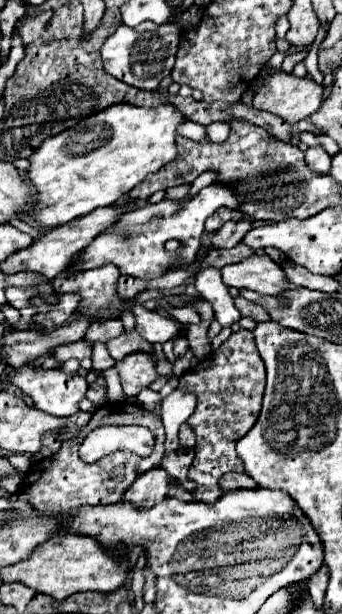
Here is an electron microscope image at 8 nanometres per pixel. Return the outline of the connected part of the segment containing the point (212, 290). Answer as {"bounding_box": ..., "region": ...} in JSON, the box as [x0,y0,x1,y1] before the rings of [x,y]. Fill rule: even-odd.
{"bounding_box":[195,266,241,326],"region":[[[205,266],[197,270],[195,274],[195,288],[197,292],[213,306],[215,318],[221,326],[231,326],[241,318],[239,310],[233,304],[231,294],[227,292],[227,286],[221,280],[221,270],[213,266]]]}

